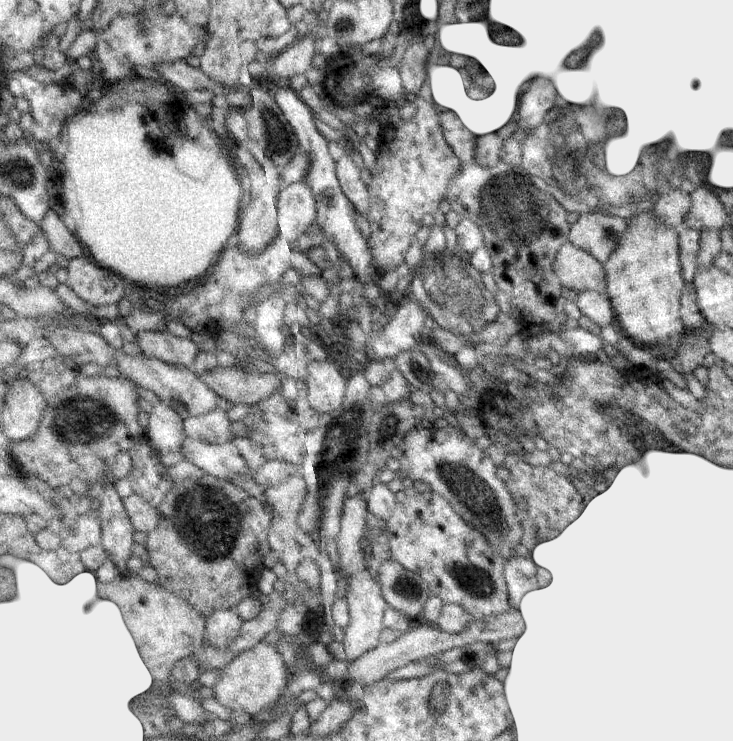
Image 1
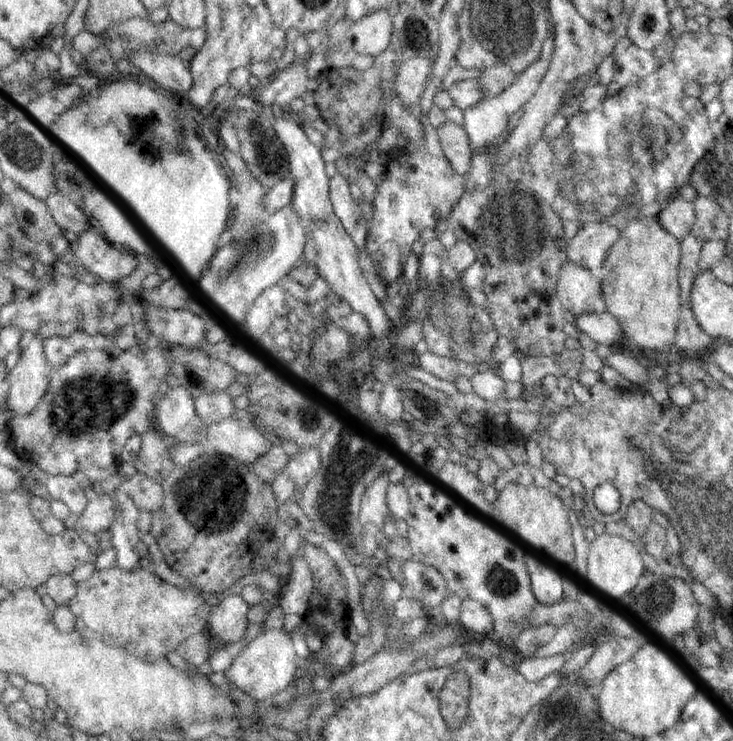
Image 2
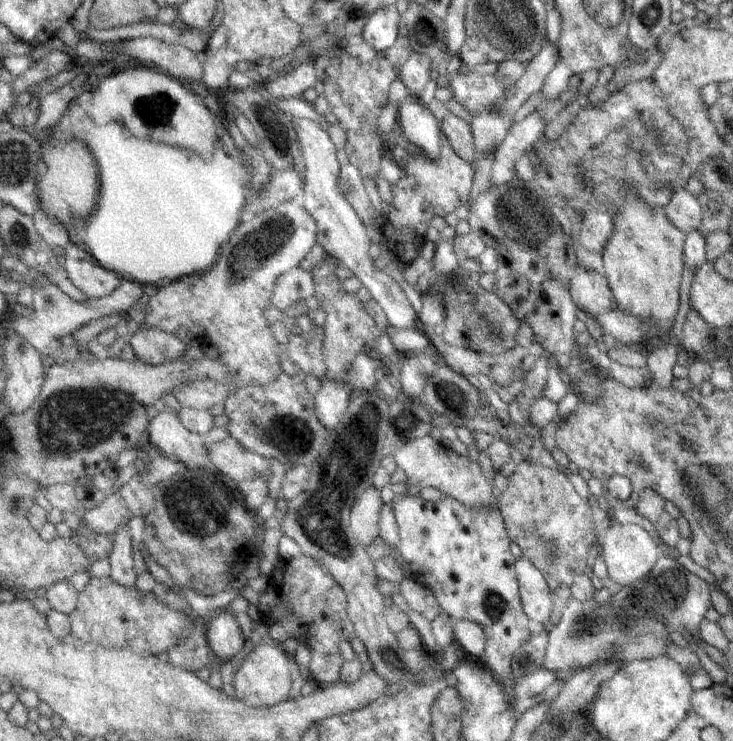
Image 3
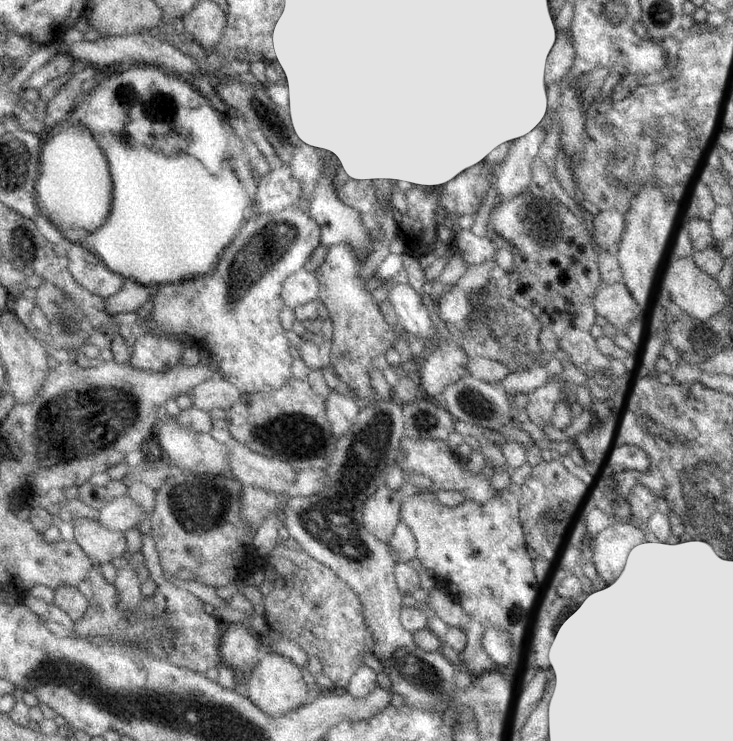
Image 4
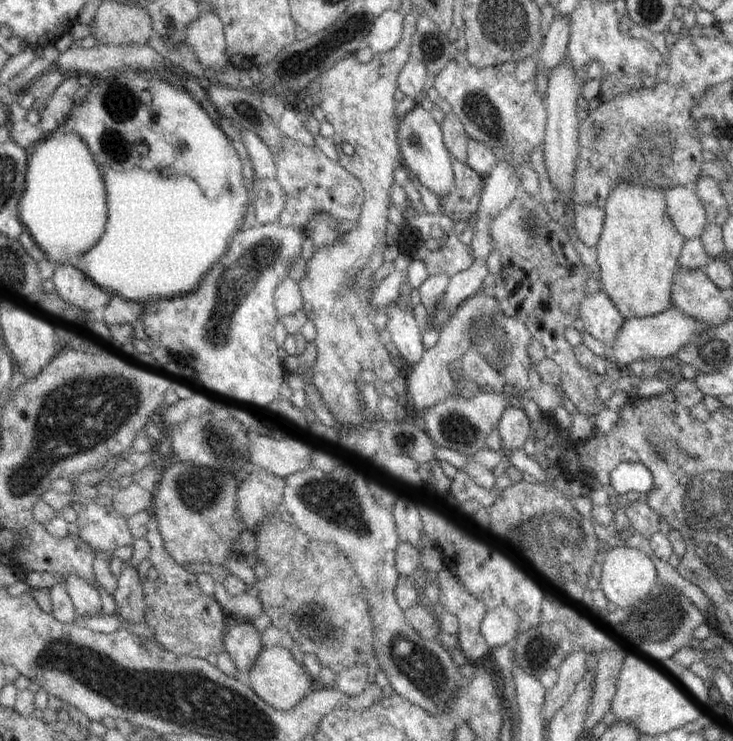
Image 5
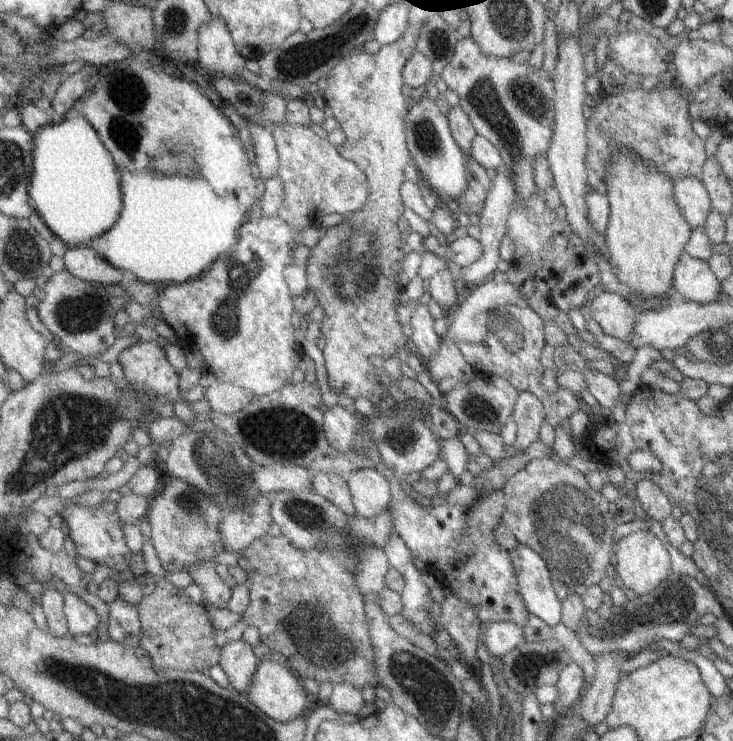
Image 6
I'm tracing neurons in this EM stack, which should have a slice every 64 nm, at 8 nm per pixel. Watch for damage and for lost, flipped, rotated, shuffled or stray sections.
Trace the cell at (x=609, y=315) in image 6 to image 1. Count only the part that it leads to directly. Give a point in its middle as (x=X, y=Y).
(x=577, y=271)

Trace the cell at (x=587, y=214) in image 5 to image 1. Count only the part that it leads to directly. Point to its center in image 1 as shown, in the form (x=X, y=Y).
(x=598, y=234)

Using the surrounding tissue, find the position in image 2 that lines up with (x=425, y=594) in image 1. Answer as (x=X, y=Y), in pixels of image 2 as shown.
(x=440, y=588)

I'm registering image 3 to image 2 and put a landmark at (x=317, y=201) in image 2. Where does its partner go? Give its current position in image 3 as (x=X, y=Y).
(x=328, y=188)

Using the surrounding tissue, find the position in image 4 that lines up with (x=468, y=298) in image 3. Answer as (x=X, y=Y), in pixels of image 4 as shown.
(x=479, y=301)

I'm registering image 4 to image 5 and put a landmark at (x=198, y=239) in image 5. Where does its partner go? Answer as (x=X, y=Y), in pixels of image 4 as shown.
(x=209, y=227)

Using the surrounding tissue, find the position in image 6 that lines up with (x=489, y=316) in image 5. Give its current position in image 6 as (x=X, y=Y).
(x=497, y=303)

